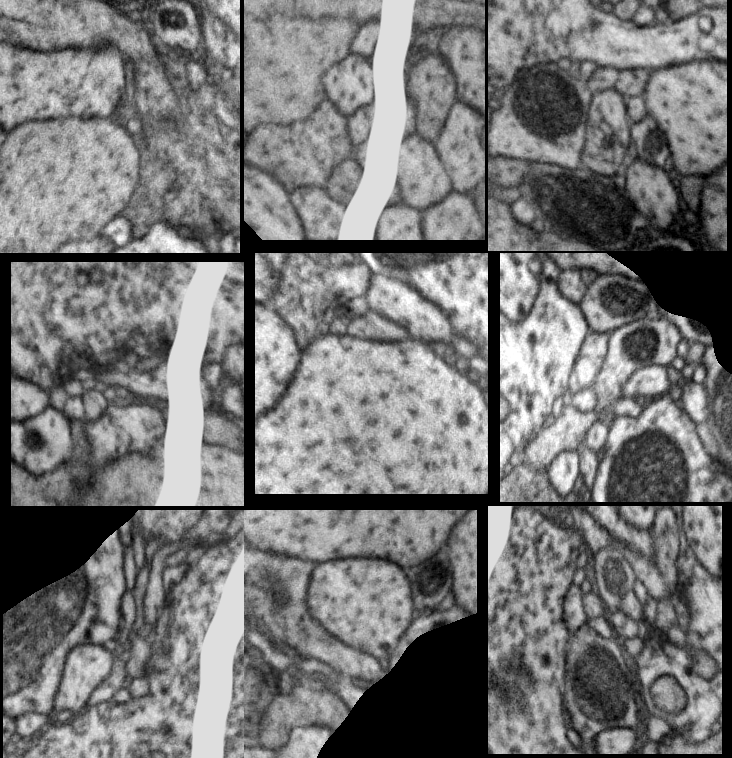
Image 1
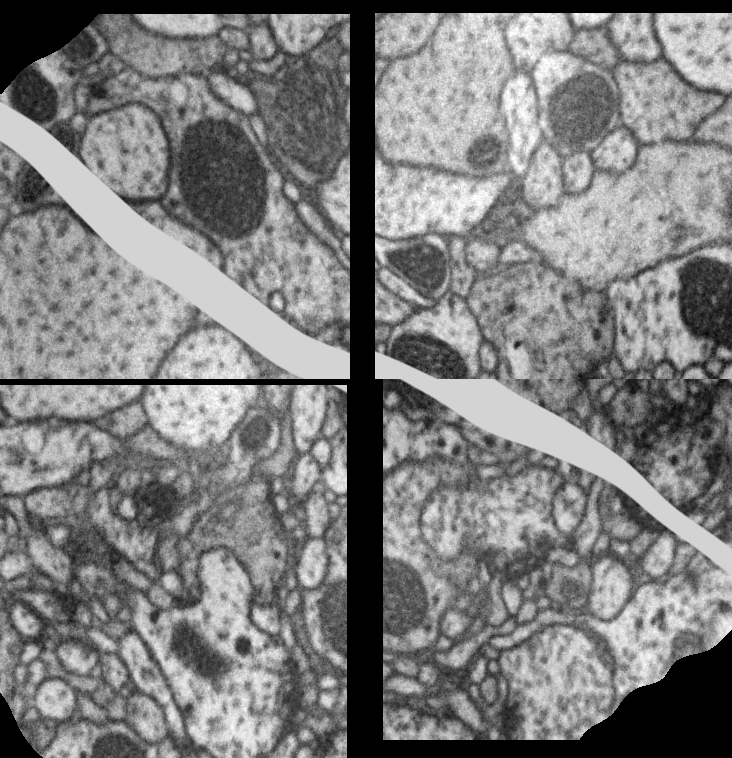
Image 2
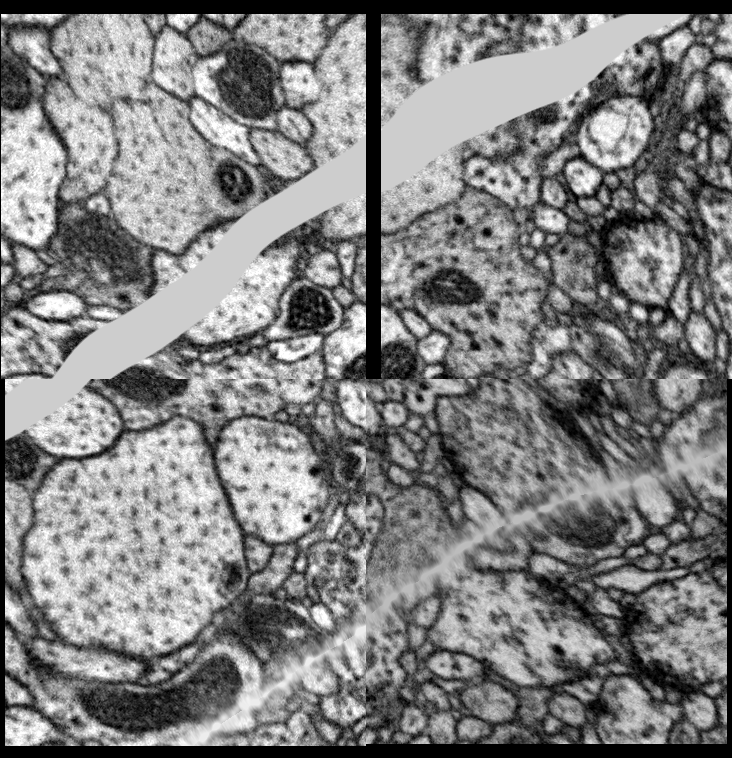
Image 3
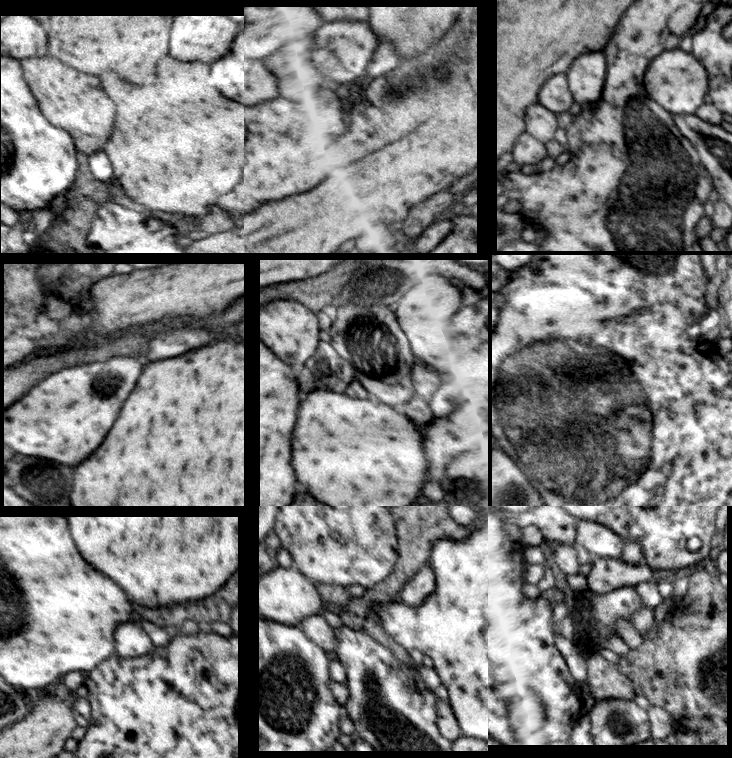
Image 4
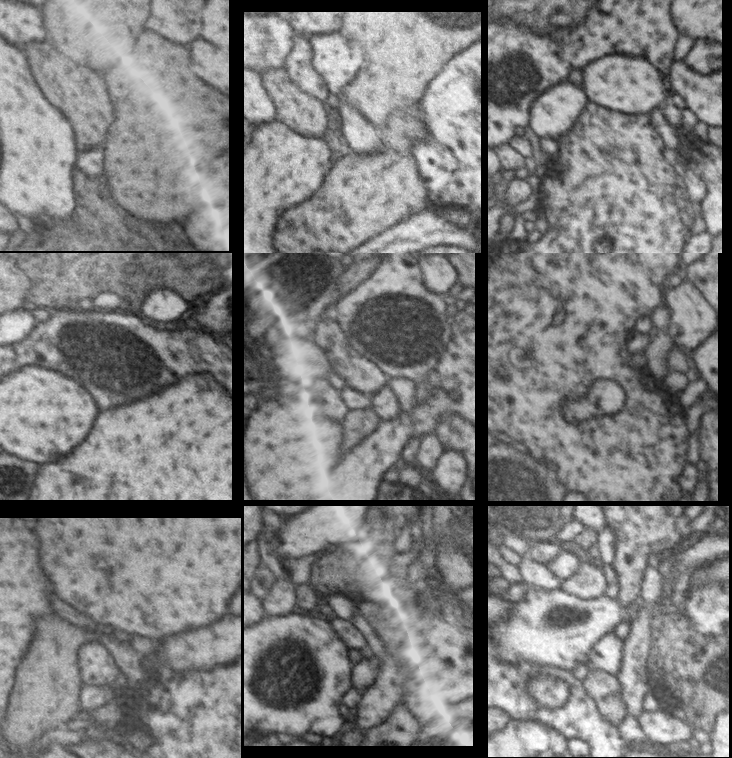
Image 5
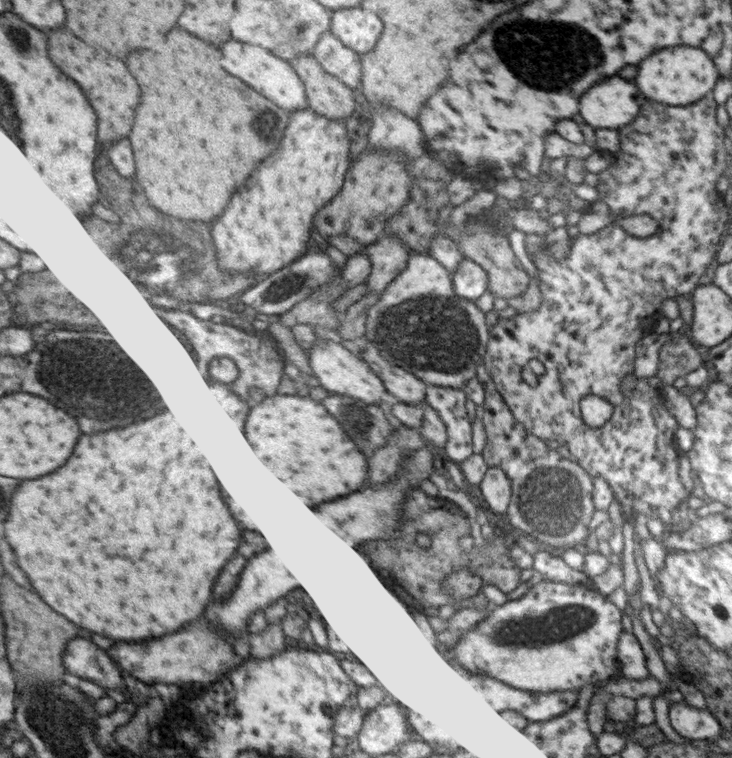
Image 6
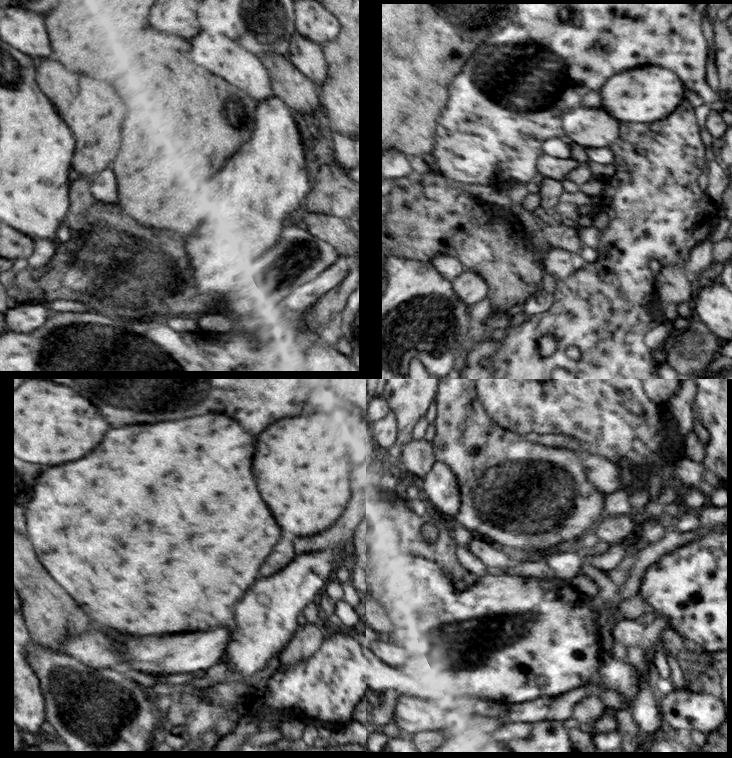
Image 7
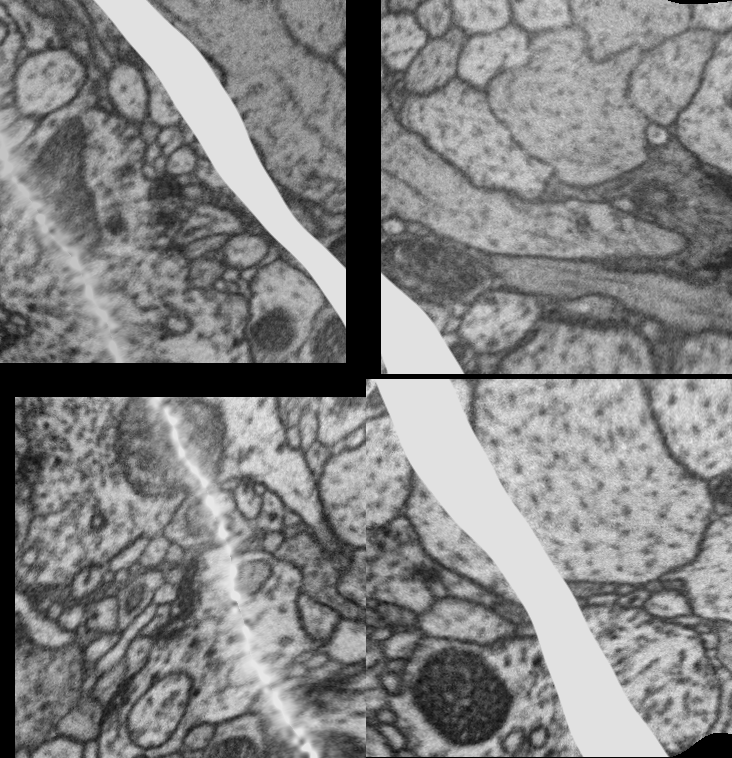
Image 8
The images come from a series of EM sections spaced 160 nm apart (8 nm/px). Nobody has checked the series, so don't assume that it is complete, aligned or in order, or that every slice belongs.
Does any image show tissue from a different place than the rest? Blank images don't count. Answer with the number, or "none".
none

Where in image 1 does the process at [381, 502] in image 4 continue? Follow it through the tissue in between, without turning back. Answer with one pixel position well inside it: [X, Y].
[704, 109]

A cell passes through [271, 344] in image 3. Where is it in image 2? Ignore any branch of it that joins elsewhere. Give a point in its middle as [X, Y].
[392, 283]

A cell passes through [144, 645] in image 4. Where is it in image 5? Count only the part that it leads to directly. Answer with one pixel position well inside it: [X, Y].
[97, 668]

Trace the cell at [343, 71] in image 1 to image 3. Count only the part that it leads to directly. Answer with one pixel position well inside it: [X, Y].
[299, 82]

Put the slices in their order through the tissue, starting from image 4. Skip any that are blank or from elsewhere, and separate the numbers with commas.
4, 8, 1, 5, 6, 7, 2, 3

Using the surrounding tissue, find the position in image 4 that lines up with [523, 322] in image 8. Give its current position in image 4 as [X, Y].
[278, 341]

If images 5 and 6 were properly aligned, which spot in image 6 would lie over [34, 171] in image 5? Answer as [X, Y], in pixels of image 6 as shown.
[59, 152]

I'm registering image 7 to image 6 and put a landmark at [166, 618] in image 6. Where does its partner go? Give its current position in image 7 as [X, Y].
[208, 604]

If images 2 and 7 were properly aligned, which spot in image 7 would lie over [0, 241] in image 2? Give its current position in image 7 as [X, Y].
[34, 539]

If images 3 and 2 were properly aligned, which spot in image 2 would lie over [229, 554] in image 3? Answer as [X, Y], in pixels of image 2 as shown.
[104, 394]

